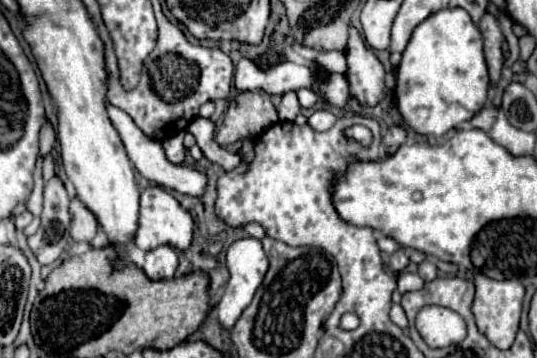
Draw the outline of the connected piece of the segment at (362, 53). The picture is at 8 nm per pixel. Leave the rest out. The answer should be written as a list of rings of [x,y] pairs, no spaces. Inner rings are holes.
[[[350,28],[346,60],[350,94],[362,104],[378,104],[384,96],[384,68],[380,62],[372,62],[370,50],[364,48],[360,34],[354,28]]]

